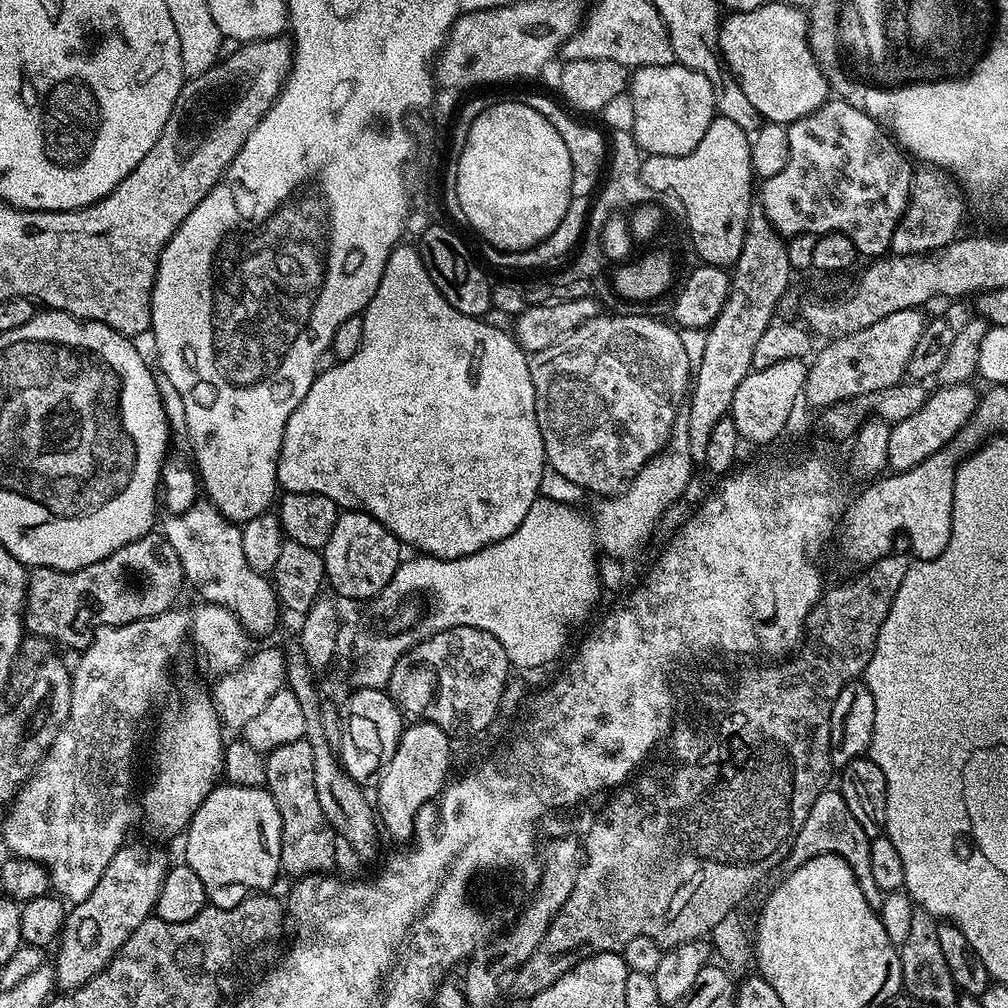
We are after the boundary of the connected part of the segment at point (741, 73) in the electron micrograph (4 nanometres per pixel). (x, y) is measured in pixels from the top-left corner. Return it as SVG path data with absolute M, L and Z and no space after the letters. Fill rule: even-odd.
M766 2L762 6L758 6L758 10L746 10L745 12L733 12L725 15L720 22L720 54L724 57L724 63L728 65L732 72L732 77L738 82L738 86L742 86L742 90L746 94L746 98L750 98L754 108L758 110L760 116L768 122L774 124L790 125L798 118L809 116L811 112L817 112L823 106L830 96L830 85L828 79L824 76L824 72L818 66L818 62L814 58L814 54L808 45L808 26L810 23L809 17L804 17L805 13L792 5L791 2L784 4L772 4Z

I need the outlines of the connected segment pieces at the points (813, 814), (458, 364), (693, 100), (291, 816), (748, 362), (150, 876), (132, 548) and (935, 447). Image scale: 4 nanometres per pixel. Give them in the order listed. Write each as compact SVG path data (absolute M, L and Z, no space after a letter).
M825 790L814 798L814 806L810 806L810 814L806 814L806 822L802 822L802 830L792 843L792 849L788 851L787 863L795 866L804 864L811 856L841 856L852 867L854 878L866 898L866 902L877 910L882 906L885 893L874 882L870 871L870 846L871 839L858 826L858 818L850 814L850 806L846 806L846 798L838 790Z
M401 242L392 249L384 267L382 282L378 282L378 290L362 315L362 346L358 346L349 360L341 360L330 370L319 373L310 390L306 390L306 396L290 414L280 443L280 456L276 459L277 485L284 492L317 492L344 510L368 512L382 522L386 530L393 532L401 545L408 547L409 544L416 548L412 550L417 553L437 556L439 560L469 556L514 534L522 518L526 518L526 510L530 510L540 496L539 483L546 467L544 443L536 417L534 382L530 378L529 357L524 349L509 333L488 326L484 318L467 316L454 310L454 306L442 298L438 286L434 286L420 257L419 247L412 245L411 248L407 242Z
M685 64L635 69L630 76L630 95L634 102L632 137L650 156L690 154L690 150L702 142L702 134L706 134L710 122L718 115L710 78L698 74L698 70L690 70Z
M295 740L278 746L266 756L266 787L274 798L274 806L278 806L278 814L282 818L282 846L280 847L280 867L285 873L289 872L292 878L303 878L324 874L336 860L337 837L334 829L328 823L326 814L318 802L318 794L314 790L314 758L308 741Z
M760 206L753 207L752 214L748 218L748 225L746 226L746 238L742 242L742 250L738 254L734 267L730 272L730 283L728 285L728 297L722 306L722 310L716 315L716 320L707 329L708 337L706 338L706 350L702 350L702 362L695 365L694 377L690 382L690 395L686 400L686 415L688 417L688 449L692 455L693 461L703 462L706 458L706 442L710 439L710 433L714 430L715 424L724 416L729 415L731 410L731 403L734 402L734 392L738 388L738 384L742 382L749 372L753 371L752 358L754 356L754 346L758 346L758 338L762 338L762 334L766 331L766 326L771 324L774 317L777 315L776 307L780 304L780 299L784 296L784 291L788 288L788 279L794 276L794 269L790 266L788 261L788 246L785 237L781 236L776 231L776 227L771 224L766 217L764 217L764 209Z
M132 842L119 848L102 878L98 878L98 886L85 900L73 903L64 917L64 931L58 941L60 950L54 961L57 989L68 994L75 992L116 957L126 938L153 915L169 867L170 860L156 848Z
M149 534L138 538L134 542L130 542L126 546L122 546L118 550L114 550L114 554L110 554L106 558L102 558L98 562L94 562L90 566L82 566L73 572L59 572L53 568L34 568L28 572L28 591L24 594L24 626L25 629L33 636L41 636L44 639L51 640L53 645L60 646L65 644L68 648L76 648L75 650L83 650L92 642L93 635L100 628L109 628L110 626L122 626L130 622L138 622L145 620L147 616L161 616L163 612L169 611L173 607L172 599L176 596L180 584L185 583L184 571L180 565L178 554L174 554L174 550L170 546L170 542L165 540L163 535Z
M971 383L937 387L937 392L933 391L929 395L918 414L910 414L910 418L902 418L902 422L891 425L888 468L893 473L905 472L918 466L956 437L957 432L964 428L964 423L972 417L972 411L978 403L978 392L972 387Z

